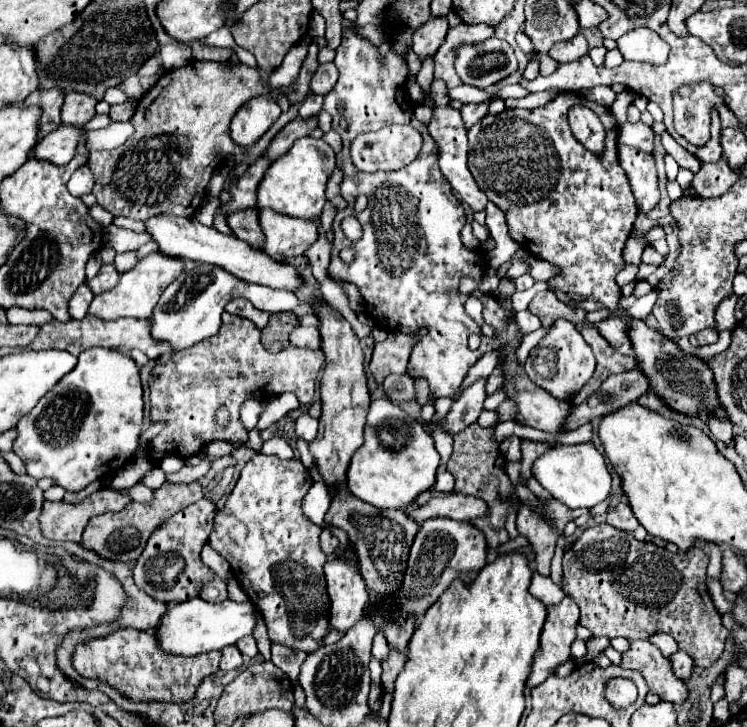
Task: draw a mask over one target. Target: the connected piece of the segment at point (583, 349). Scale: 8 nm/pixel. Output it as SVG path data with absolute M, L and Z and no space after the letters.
M556 319L548 335L530 351L524 371L534 383L538 383L542 389L552 393L554 397L570 401L574 399L576 391L580 391L580 387L592 377L594 355L574 323L570 323L568 319Z

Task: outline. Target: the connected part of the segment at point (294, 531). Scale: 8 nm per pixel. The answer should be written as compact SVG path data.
M257 454L252 461L244 465L240 479L232 489L224 509L216 513L214 531L208 539L212 549L230 563L234 577L240 581L240 585L244 577L244 591L252 599L252 603L262 611L270 641L296 651L304 651L308 655L320 649L320 645L324 645L324 637L330 629L330 603L322 571L326 555L322 553L318 543L322 529L316 523L312 523L300 507L302 497L306 495L310 485L312 477L298 457L282 461L276 455Z

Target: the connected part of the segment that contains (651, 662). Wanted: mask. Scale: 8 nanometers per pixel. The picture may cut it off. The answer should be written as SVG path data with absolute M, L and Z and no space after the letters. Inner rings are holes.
M632 641L632 647L622 653L622 667L638 669L648 683L648 689L662 701L680 705L688 699L688 687L672 673L672 663L652 647L650 641Z

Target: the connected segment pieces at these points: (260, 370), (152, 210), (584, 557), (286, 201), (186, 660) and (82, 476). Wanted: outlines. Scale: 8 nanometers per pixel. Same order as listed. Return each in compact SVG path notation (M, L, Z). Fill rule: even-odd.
M224 313L222 315L222 327L214 337L208 337L208 339L200 341L198 345L192 345L192 347L188 347L180 353L160 355L156 359L156 365L150 371L150 381L148 381L148 389L150 389L150 425L164 423L164 429L148 445L150 463L156 465L156 463L160 463L160 459L164 455L170 453L170 449L166 449L168 443L174 445L174 451L180 449L180 457L186 459L186 457L192 457L192 455L200 453L214 439L246 441L248 431L244 429L244 425L240 421L240 405L246 399L250 399L250 395L256 397L256 393L258 393L258 399L264 399L264 397L270 399L278 393L292 391L302 405L308 405L312 401L318 371L324 363L324 353L304 349L304 347L294 347L294 345L290 345L288 349L282 349L280 353L270 353L270 351L264 349L264 345L260 341L260 335L262 335L262 331L250 319L242 319L242 317L234 317L230 313ZM220 405L226 405L228 411L230 411L230 423L224 429L214 425L214 411Z
M190 61L180 69L168 71L138 101L136 113L130 119L136 129L134 135L114 151L90 151L88 167L96 179L94 195L98 205L102 205L112 215L124 215L142 221L156 215L156 209L164 209L164 213L180 213L182 217L196 213L216 167L224 159L240 153L236 147L232 147L232 139L228 135L230 119L254 97L274 99L270 91L272 87L260 79L260 69L242 63Z
M604 523L586 529L578 541L564 553L562 559L562 591L576 601L580 607L580 625L590 629L594 635L606 637L628 637L628 639L648 639L654 633L672 635L680 651L686 651L698 667L710 667L716 663L720 653L724 651L724 643L728 639L728 631L720 621L720 613L716 611L712 597L706 589L706 567L708 555L704 549L694 549L688 555L672 553L664 547L658 547L650 541L636 541L632 533L618 531L616 527Z
M314 137L296 139L292 149L280 159L276 159L272 167L266 171L258 187L258 207L260 209L270 207L292 217L320 221L320 213L326 203L324 197L326 181L332 175L334 167L336 167L334 151L322 139L314 139Z
M120 629L104 639L92 639L86 645L78 645L74 651L74 667L80 675L106 679L110 685L118 687L124 695L140 701L140 699L172 699L184 701L192 699L198 683L218 673L221 651L200 653L196 657L170 655L160 649L158 639L152 631L136 631L136 629Z
M88 349L78 357L78 365L52 389L40 403L20 419L18 423L18 439L14 443L14 453L26 463L28 475L42 479L52 477L56 485L66 491L80 491L94 479L104 477L108 471L120 469L136 451L138 437L142 429L142 385L138 367L126 354L111 349ZM54 405L58 405L58 425L54 427ZM40 415L52 415L52 431L50 437L38 431L36 421Z

